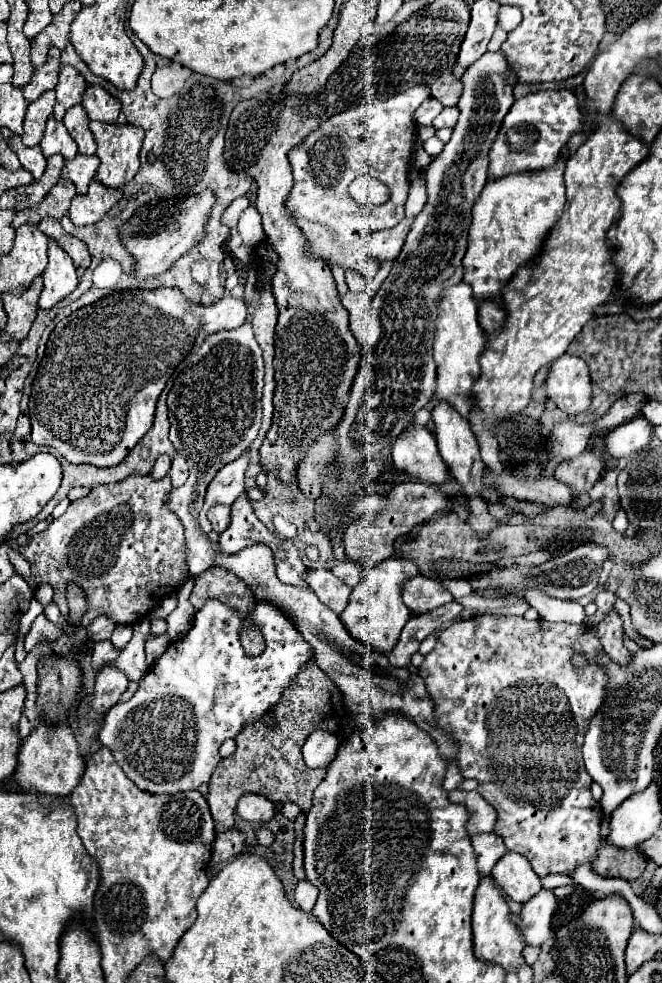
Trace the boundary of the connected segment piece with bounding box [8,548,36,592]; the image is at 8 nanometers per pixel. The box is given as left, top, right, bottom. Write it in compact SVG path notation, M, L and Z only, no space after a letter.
M9 548L8 555L16 572L18 572L25 581L27 581L28 585L33 589L33 592L35 592L36 588L34 586L33 577L31 577L31 569L28 561L12 548Z

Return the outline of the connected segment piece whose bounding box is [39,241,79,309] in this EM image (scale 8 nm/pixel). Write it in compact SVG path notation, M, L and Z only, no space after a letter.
M49 241L49 263L43 273L43 291L39 297L39 309L51 309L65 299L77 287L77 269L69 255Z

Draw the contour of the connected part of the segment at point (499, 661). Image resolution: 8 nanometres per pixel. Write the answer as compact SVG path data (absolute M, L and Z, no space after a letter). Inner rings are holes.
M475 615L471 619L459 621L459 623L451 623L449 627L445 627L441 631L441 637L437 639L437 645L431 653L425 655L425 661L419 669L419 675L425 681L427 693L431 697L431 701L435 703L435 719L439 723L441 729L445 729L445 733L451 735L453 741L457 741L459 745L459 753L457 753L457 765L463 777L467 779L475 779L479 781L477 793L497 811L497 823L493 833L499 835L509 851L521 853L529 859L533 871L539 877L551 875L551 873L567 873L577 869L579 865L591 861L597 855L597 847L599 847L599 823L601 823L601 805L591 797L589 785L591 785L591 777L583 767L581 761L581 745L583 745L583 737L585 737L585 729L589 723L589 717L593 717L593 713L597 713L597 709L601 707L601 701L605 697L605 671L597 665L595 655L597 651L601 651L601 643L597 639L597 635L587 629L585 625L571 625L571 623L549 623L543 619L537 621L527 621L523 617L495 617L495 615ZM573 653L585 653L587 657L587 665L583 669L575 669L571 667L571 655Z

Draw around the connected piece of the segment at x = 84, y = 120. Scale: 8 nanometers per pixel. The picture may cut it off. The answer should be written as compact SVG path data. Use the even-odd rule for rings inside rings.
M75 105L65 113L63 125L67 127L69 135L75 139L79 145L81 155L95 155L95 139L89 129L89 117L81 105Z

